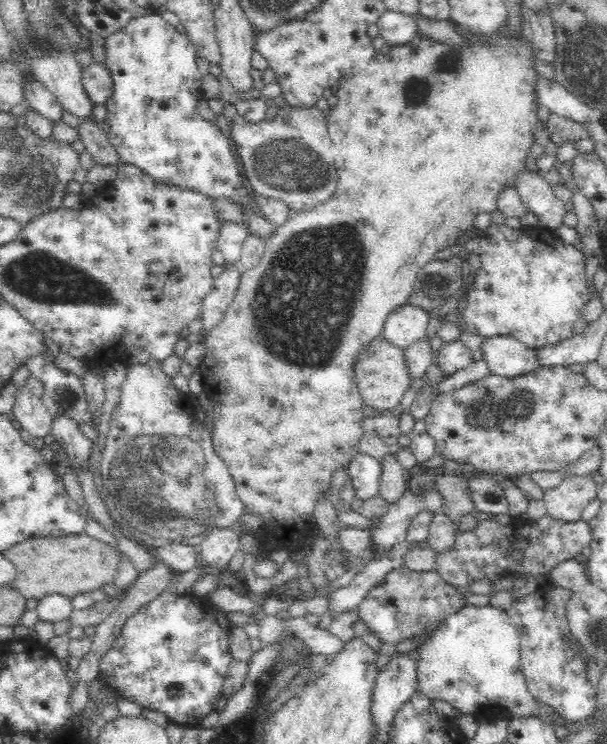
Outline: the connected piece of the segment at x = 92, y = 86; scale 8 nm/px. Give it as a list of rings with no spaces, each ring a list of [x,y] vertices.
[[[105,60],[94,62],[83,68],[83,73],[84,87],[86,87],[88,95],[92,97],[94,104],[105,104],[112,98],[114,90],[116,90],[116,83],[112,77],[112,70]]]

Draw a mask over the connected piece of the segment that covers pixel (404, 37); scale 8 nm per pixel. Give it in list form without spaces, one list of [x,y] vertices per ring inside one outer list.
[[[386,9],[377,20],[380,36],[390,46],[404,45],[420,35],[413,15]]]

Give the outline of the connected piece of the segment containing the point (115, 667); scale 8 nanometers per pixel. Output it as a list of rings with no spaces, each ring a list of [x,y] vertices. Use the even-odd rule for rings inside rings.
[[[164,592],[128,618],[112,650],[102,658],[99,679],[115,693],[130,698],[143,708],[166,714],[170,723],[198,727],[209,712],[218,709],[223,695],[223,681],[234,659],[229,651],[228,633],[226,616],[222,616],[207,597],[196,597],[193,592],[182,595]]]

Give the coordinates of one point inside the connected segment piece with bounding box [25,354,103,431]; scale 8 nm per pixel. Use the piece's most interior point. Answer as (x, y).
(64, 396)

